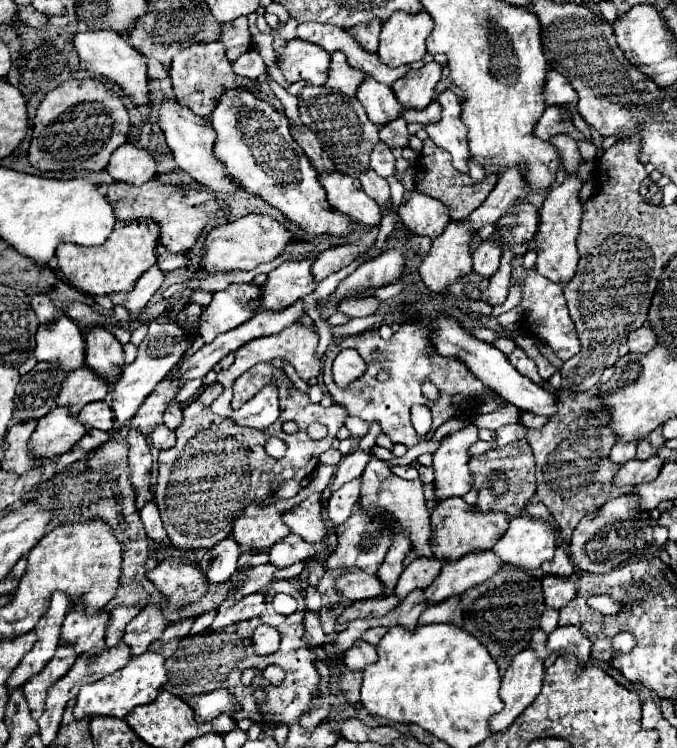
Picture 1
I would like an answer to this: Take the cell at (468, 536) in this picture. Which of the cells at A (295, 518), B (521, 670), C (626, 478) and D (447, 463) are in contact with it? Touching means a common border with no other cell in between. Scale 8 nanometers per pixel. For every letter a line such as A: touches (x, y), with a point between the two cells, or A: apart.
A: apart
B: apart
C: apart
D: touches (447, 498)

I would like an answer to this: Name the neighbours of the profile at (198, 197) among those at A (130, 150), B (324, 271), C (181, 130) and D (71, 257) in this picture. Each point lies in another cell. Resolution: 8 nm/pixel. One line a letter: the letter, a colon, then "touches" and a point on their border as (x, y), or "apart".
A: touches (133, 184)
B: apart
C: touches (207, 189)
D: touches (145, 218)

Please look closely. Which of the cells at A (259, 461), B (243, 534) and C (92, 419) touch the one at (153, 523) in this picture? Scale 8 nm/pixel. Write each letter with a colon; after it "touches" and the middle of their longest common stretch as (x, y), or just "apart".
A: touches (162, 522)
B: apart
C: apart

